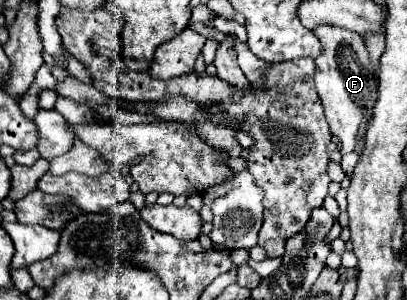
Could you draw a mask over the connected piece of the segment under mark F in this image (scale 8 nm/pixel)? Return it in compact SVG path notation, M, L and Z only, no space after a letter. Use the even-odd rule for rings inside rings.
M319 25L313 33L323 45L323 53L315 59L315 87L323 103L329 129L341 141L341 153L345 155L355 151L357 143L365 137L367 123L373 117L373 105L377 103L375 71L369 63L369 53L361 35L333 25Z

